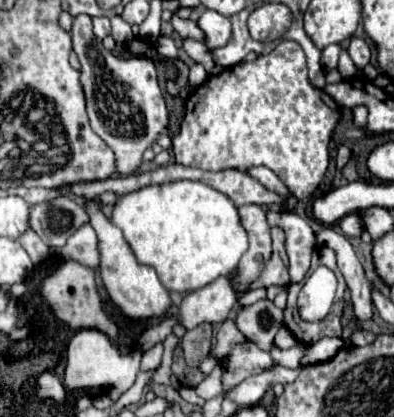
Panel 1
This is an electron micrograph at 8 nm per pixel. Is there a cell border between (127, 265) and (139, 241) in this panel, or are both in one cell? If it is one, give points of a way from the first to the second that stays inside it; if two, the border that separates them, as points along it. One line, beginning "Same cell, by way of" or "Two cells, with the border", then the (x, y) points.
Two cells, with the border (110, 218), (111, 222), (121, 229), (127, 244), (131, 247), (133, 254), (136, 255), (137, 262), (140, 265), (152, 266), (157, 271), (162, 284)

